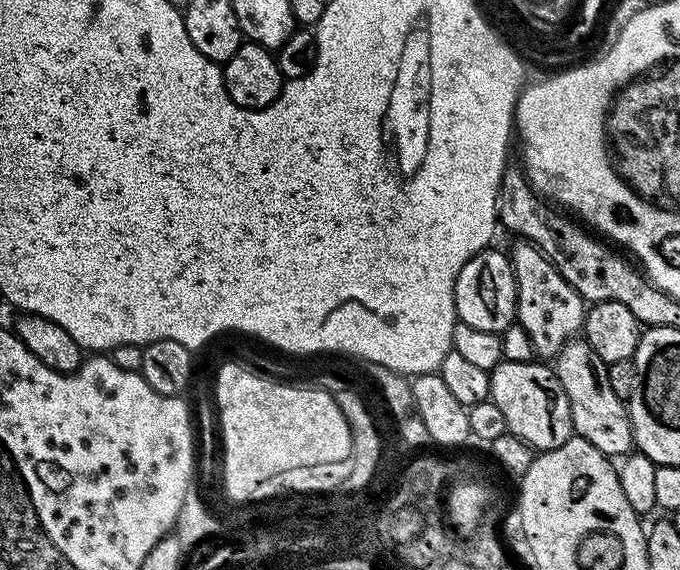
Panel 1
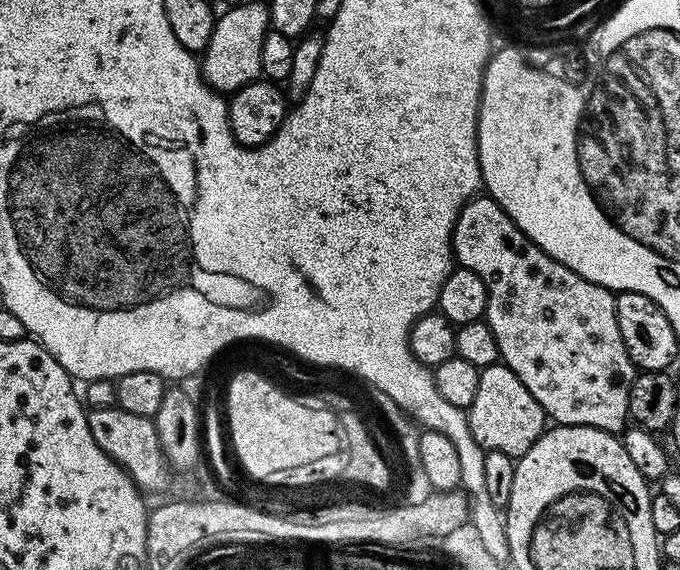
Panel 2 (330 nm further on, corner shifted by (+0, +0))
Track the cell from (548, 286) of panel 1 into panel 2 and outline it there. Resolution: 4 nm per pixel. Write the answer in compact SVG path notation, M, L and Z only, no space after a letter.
M477 194L466 202L452 231L455 263L474 270L486 286L488 301L484 315L498 342L500 360L534 394L545 417L557 425L573 424L600 428L603 432L623 433L629 423L630 386L637 374L618 330L616 298L610 288L582 278L550 254L543 252L502 210L497 200Z

